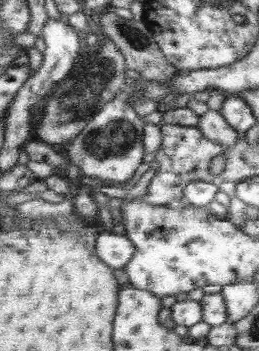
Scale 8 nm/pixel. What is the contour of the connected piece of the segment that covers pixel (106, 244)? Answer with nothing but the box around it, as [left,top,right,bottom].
[98,229,137,269]

